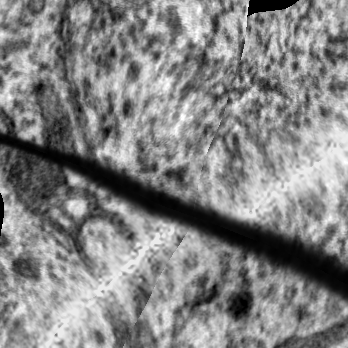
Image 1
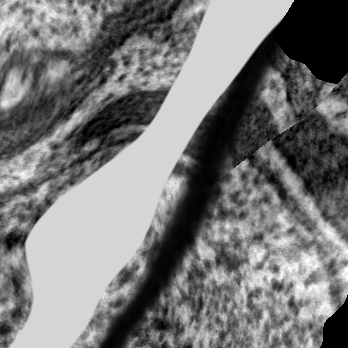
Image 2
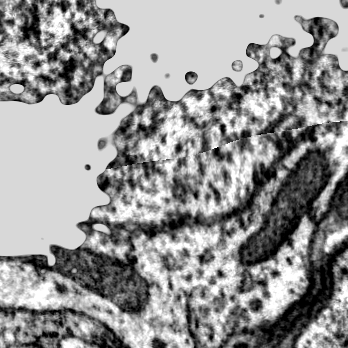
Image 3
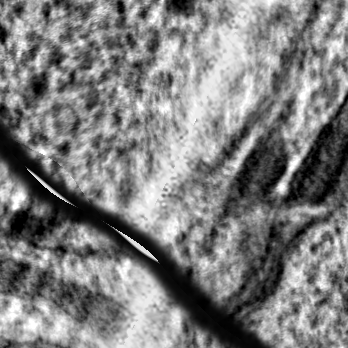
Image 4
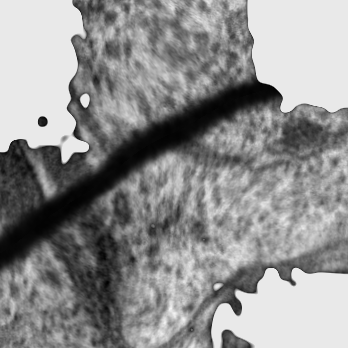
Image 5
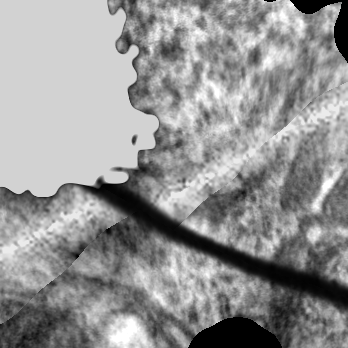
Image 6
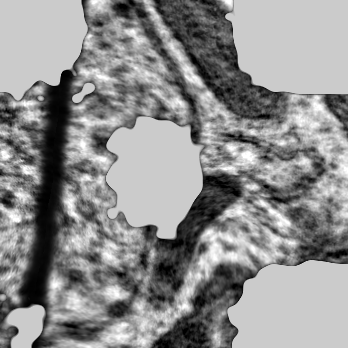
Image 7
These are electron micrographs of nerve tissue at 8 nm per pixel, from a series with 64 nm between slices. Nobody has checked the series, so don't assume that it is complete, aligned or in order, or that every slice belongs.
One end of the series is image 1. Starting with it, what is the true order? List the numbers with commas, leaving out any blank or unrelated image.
1, 5, 6, 4, 3, 7, 2

